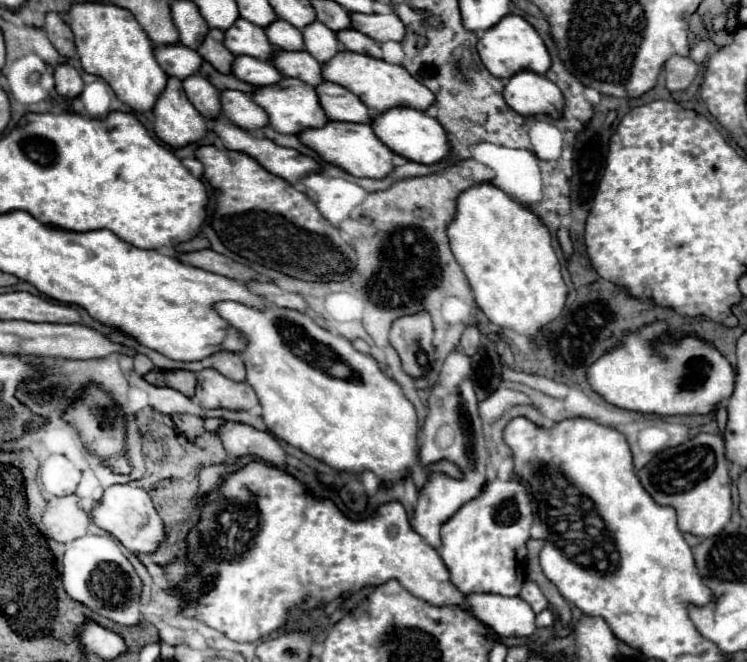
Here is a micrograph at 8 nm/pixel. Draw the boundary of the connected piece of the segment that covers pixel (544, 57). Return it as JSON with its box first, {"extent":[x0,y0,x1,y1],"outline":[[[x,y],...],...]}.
{"extent":[478,14,552,78],"outline":[[[508,14],[504,16],[496,26],[492,26],[490,30],[486,30],[480,40],[478,40],[478,54],[484,62],[484,66],[490,70],[492,76],[496,78],[512,78],[514,74],[528,70],[528,72],[536,72],[536,74],[546,74],[546,70],[550,68],[552,60],[550,54],[544,46],[544,40],[538,36],[538,32],[520,16]]]}

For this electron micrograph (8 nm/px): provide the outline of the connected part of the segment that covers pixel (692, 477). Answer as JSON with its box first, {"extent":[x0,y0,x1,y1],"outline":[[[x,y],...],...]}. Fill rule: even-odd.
{"extent":[638,434,730,538],"outline":[[[698,434],[696,438],[676,448],[668,448],[656,454],[642,470],[638,470],[638,478],[656,504],[672,506],[676,510],[678,528],[682,532],[710,538],[714,534],[720,534],[730,522],[730,476],[724,456],[724,440],[720,436]]]}

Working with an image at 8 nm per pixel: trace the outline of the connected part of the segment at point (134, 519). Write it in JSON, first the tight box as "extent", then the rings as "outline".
{"extent":[92,484,168,554],"outline":[[[114,484],[110,486],[98,506],[92,510],[94,524],[106,532],[110,532],[114,538],[118,538],[130,552],[138,554],[152,554],[162,544],[166,544],[168,534],[164,528],[164,520],[154,508],[154,502],[150,494],[134,484]]]}

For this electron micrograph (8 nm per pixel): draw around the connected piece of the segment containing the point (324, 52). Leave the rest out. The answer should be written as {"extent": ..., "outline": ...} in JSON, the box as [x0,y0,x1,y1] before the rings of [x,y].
{"extent":[302,22,342,64],"outline":[[[314,22],[314,24],[306,26],[302,30],[302,34],[304,34],[306,52],[310,52],[320,64],[326,64],[342,50],[342,44],[338,42],[336,34],[322,22]]]}

